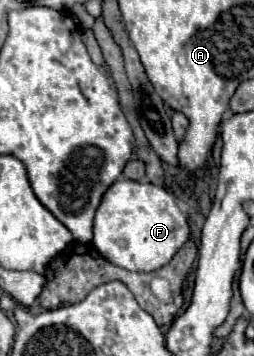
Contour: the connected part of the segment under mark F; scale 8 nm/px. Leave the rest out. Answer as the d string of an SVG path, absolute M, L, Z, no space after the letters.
M122 177L102 197L102 203L94 217L92 245L100 251L102 257L106 257L110 263L118 267L124 267L128 271L150 273L150 271L158 271L160 267L164 267L174 257L174 253L188 241L188 235L190 235L188 221L176 207L174 197L164 187L156 187L152 183L138 183L138 181Z

